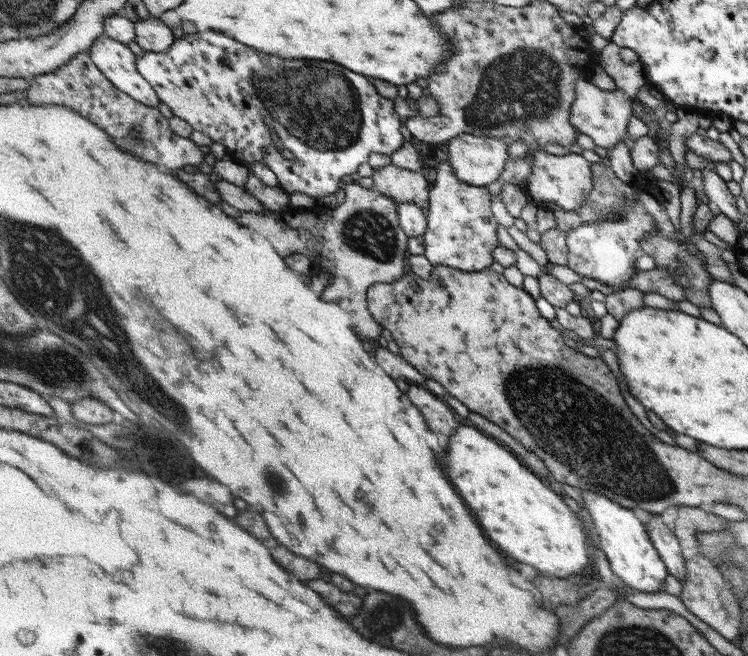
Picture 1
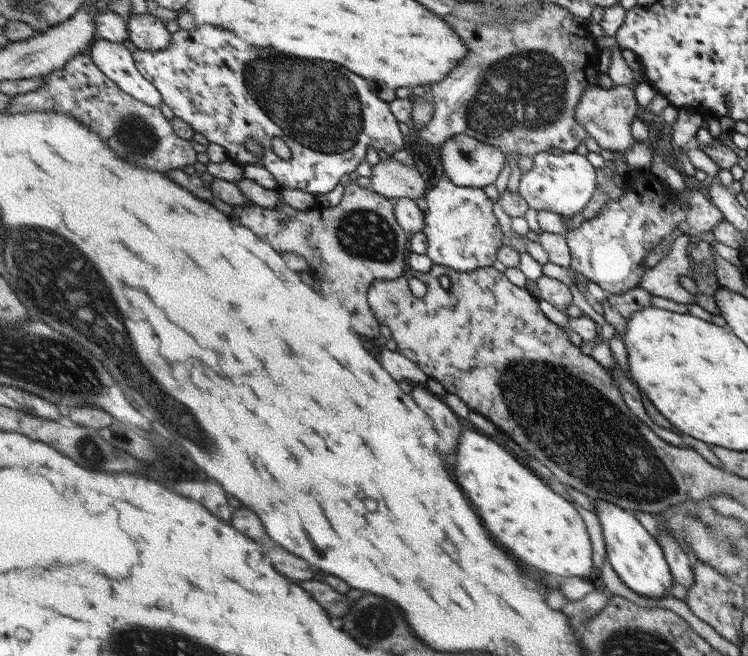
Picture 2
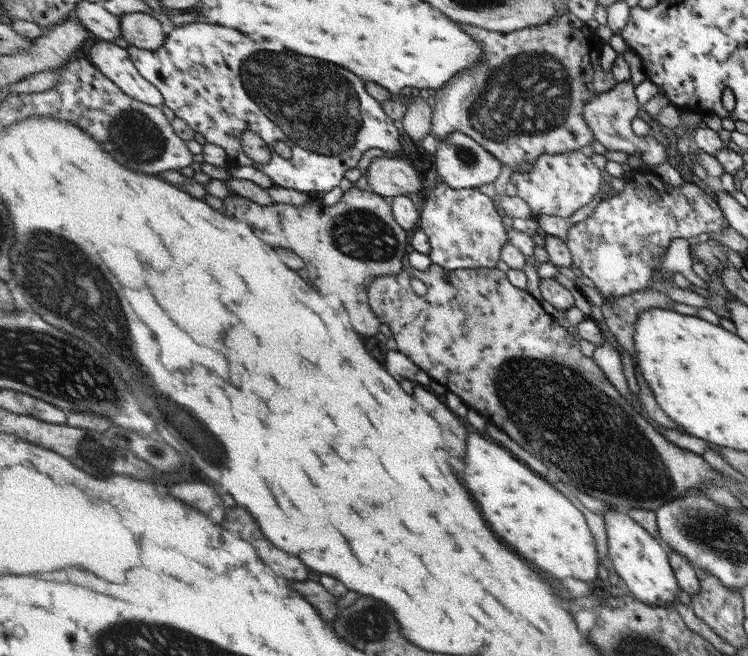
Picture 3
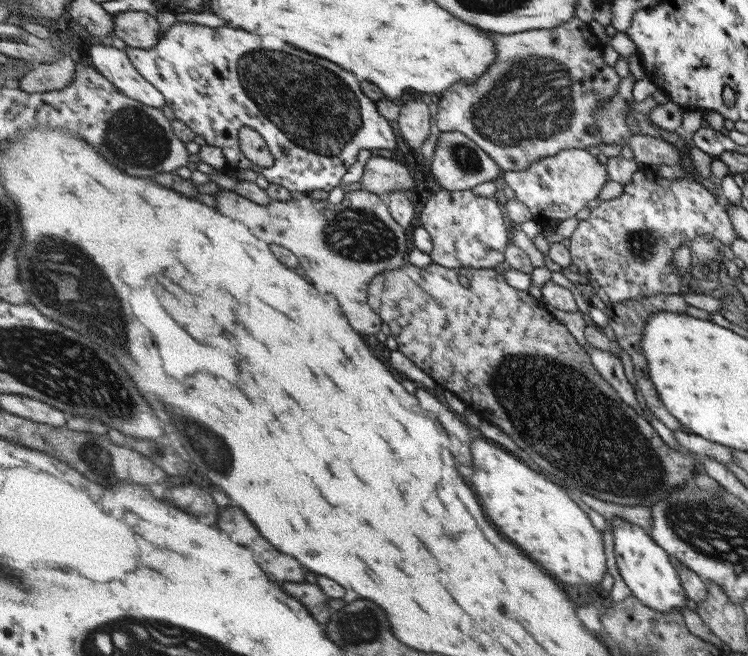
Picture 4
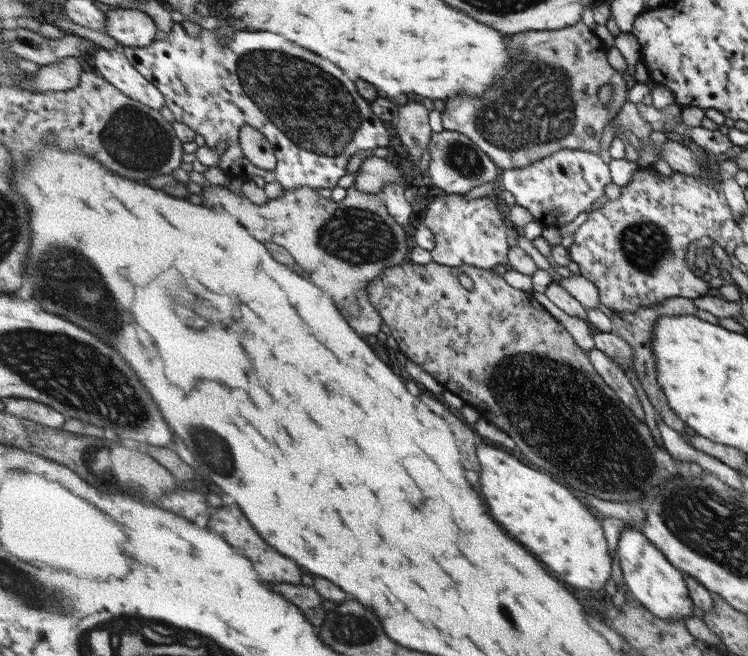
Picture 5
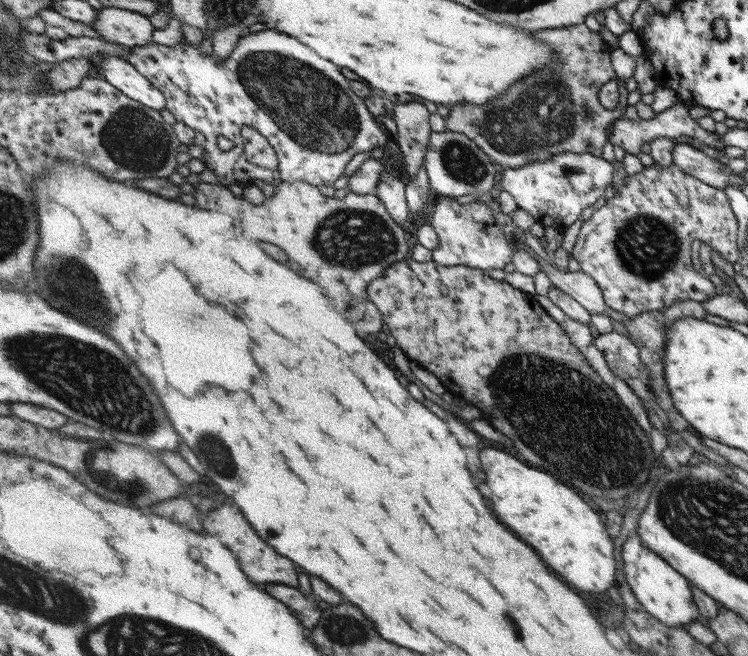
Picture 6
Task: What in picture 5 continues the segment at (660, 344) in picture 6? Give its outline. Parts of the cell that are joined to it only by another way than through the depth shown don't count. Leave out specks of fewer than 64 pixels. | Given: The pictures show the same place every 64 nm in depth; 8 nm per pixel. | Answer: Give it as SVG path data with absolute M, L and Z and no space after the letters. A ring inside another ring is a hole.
M673 298L673 300L665 300L665 304L659 304L659 306L655 306L655 308L639 308L637 312L613 312L613 314L609 314L609 318L611 318L611 326L613 326L613 332L617 334L617 336L621 336L625 342L629 342L629 346L633 348L633 364L635 364L635 374L637 374L637 378L639 378L639 382L641 382L641 388L643 388L643 392L645 392L645 396L649 398L649 402L651 402L651 406L655 408L655 412L657 412L657 416L659 418L663 418L663 422L669 426L669 428L673 428L675 432L683 432L683 430L687 430L687 424L669 408L669 404L667 404L667 398L665 398L665 394L663 394L663 390L661 390L661 386L659 386L659 382L657 382L657 356L655 356L655 350L653 350L653 330L655 330L655 324L657 324L657 320L659 318L663 318L663 316L671 316L671 318L677 318L677 316L697 316L697 306L695 306L695 302L693 300L687 300L687 298Z

